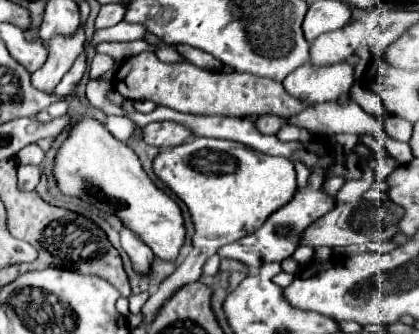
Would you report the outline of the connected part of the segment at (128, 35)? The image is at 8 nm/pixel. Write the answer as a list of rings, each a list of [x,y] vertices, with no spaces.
[[[118,22],[116,26],[96,30],[90,45],[94,48],[100,42],[134,42],[142,40],[146,34],[146,28],[142,24],[128,24],[128,22]]]

